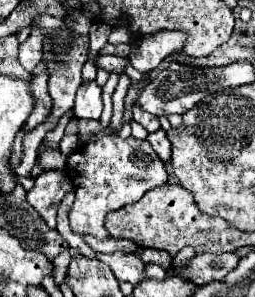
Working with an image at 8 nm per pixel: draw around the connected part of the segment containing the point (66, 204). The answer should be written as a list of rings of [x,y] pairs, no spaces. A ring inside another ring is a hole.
[[[69,191],[69,193],[63,197],[63,201],[59,203],[59,209],[57,209],[57,231],[69,241],[71,247],[81,247],[85,241],[81,241],[79,237],[75,237],[75,235],[71,233],[71,229],[69,229],[69,207],[71,207],[73,201],[75,201],[75,193]]]

